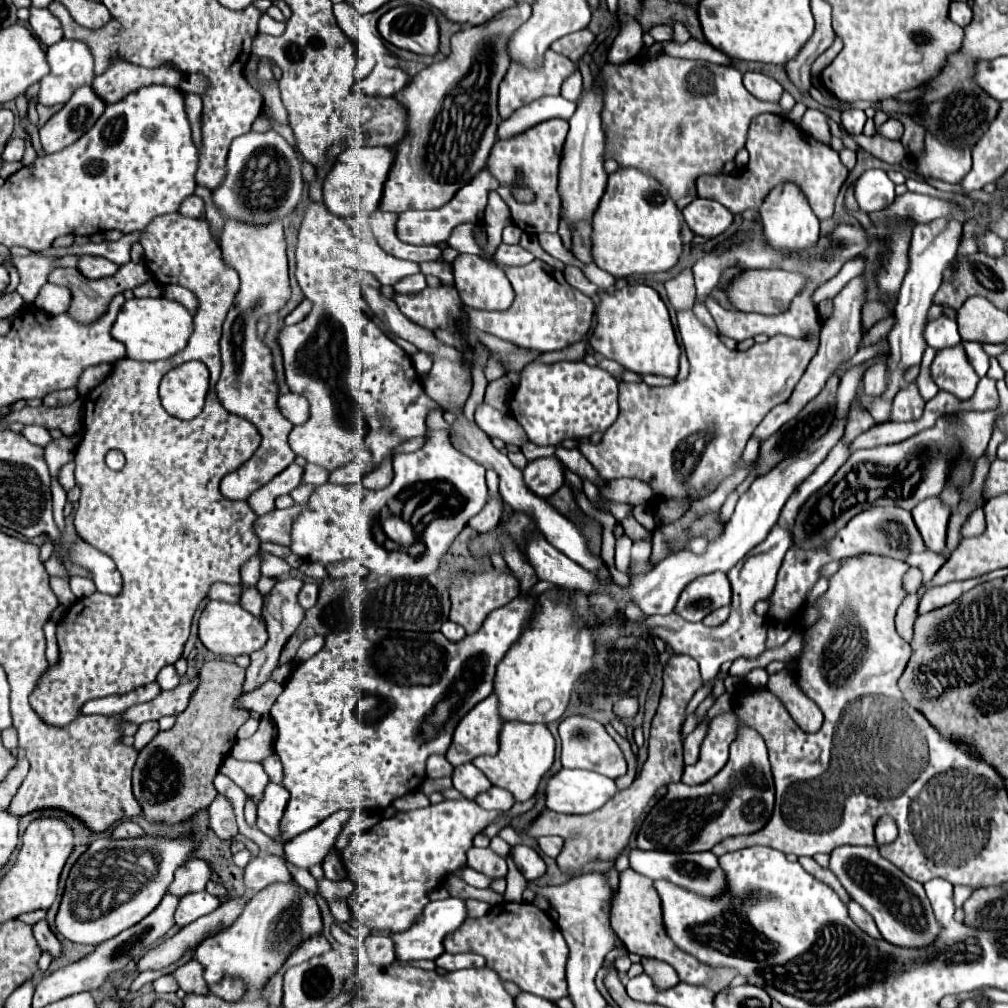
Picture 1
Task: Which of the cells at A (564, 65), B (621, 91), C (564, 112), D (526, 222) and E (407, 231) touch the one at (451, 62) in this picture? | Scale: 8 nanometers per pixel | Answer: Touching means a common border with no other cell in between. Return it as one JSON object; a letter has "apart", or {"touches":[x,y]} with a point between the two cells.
{"A":{"touches":[497,92]},"B":"apart","C":{"touches":[497,129]},"D":{"touches":[490,152]},"E":{"touches":[448,200]}}

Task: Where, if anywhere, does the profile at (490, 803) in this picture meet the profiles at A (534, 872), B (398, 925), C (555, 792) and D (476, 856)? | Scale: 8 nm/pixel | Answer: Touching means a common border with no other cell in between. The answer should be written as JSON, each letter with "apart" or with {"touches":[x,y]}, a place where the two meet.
{"A":"apart","B":{"touches":[488,809]},"C":"apart","D":"apart"}

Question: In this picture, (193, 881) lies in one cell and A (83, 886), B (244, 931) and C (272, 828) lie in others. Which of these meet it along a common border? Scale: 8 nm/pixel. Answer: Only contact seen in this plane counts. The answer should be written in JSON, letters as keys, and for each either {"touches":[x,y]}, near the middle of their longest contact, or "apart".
{"A":{"touches":[174,872]},"B":"apart","C":"apart"}

